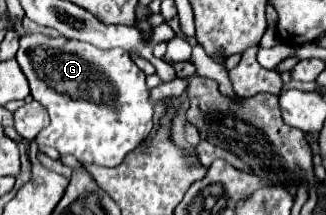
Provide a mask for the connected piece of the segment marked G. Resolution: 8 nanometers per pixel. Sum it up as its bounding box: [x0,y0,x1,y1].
[17,35,153,167]

